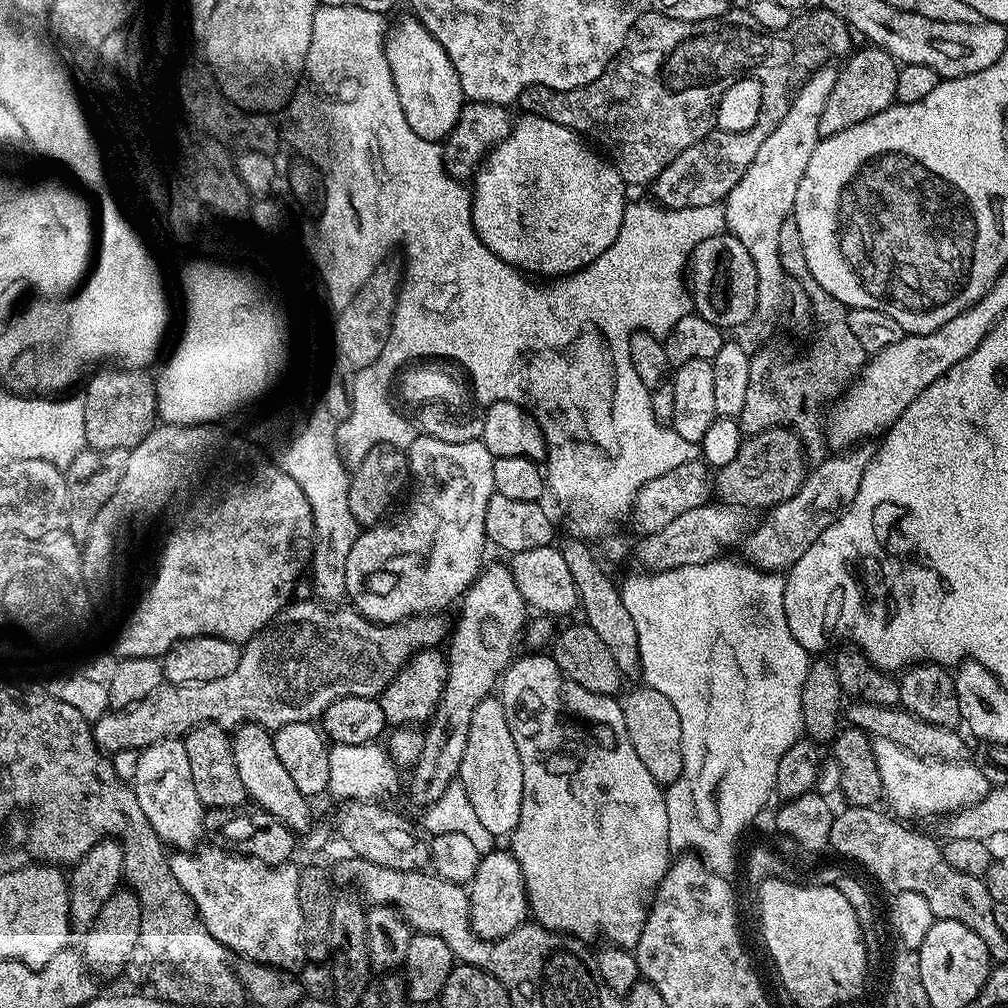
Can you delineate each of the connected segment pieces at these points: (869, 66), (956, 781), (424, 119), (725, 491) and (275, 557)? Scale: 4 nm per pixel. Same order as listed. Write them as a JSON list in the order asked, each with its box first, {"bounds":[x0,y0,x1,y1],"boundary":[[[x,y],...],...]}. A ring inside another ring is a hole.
[{"bounds":[818,46,898,138],"boundary":[[[875,46],[863,47],[857,47],[841,63],[845,64],[839,65],[830,98],[826,98],[826,106],[818,117],[818,134],[821,138],[842,134],[842,130],[850,130],[850,126],[858,126],[858,122],[866,122],[866,118],[874,118],[874,114],[882,114],[882,110],[896,103],[898,61],[886,54],[886,50]]]},{"bounds":[872,736,990,818],"boundary":[[[881,736],[873,739],[872,753],[874,762],[878,762],[878,775],[882,778],[883,799],[892,803],[891,811],[900,818],[908,818],[904,816],[943,817],[949,812],[956,812],[959,808],[965,808],[986,798],[990,787],[985,776],[978,770],[978,766],[972,762],[923,760]]]},{"bounds":[386,14,466,141],"boundary":[[[407,14],[386,32],[386,51],[392,64],[396,89],[408,121],[424,140],[443,141],[454,130],[462,114],[466,97],[458,70],[450,62],[450,54],[442,50],[442,42],[426,30],[424,23],[414,14]]]},{"bounds":[714,428,804,510],"boundary":[[[771,428],[751,433],[737,456],[726,466],[715,469],[714,496],[721,504],[742,506],[749,510],[767,510],[794,498],[804,485],[804,444],[791,428]]]},{"bounds":[82,423,318,660],"boundary":[[[157,423],[156,427],[150,430],[150,434],[146,434],[146,438],[142,438],[142,442],[138,442],[138,446],[130,450],[130,462],[126,462],[126,474],[122,474],[118,490],[114,490],[114,494],[110,494],[110,502],[106,502],[102,510],[98,510],[90,526],[90,534],[82,542],[84,582],[88,586],[91,599],[99,607],[101,604],[116,623],[115,651],[121,657],[133,660],[164,658],[177,646],[189,640],[197,640],[199,636],[213,636],[229,640],[232,644],[247,645],[265,631],[263,628],[284,607],[289,607],[288,599],[291,598],[296,583],[303,576],[305,579],[313,563],[314,553],[318,548],[316,515],[312,509],[312,502],[306,498],[302,486],[298,486],[298,482],[294,482],[294,478],[290,478],[290,474],[286,474],[267,455],[260,456],[261,449],[255,443],[247,444],[242,437],[231,436],[222,429],[223,427],[211,424]]]}]

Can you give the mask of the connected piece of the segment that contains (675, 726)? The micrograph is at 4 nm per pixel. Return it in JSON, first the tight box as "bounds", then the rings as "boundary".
{"bounds":[620,686,682,786],"boundary":[[[647,686],[639,687],[625,691],[620,700],[622,718],[626,718],[626,734],[630,734],[630,742],[634,742],[642,766],[650,770],[650,778],[667,786],[682,774],[682,722],[678,722],[678,710],[674,710],[666,694],[658,694],[658,690]]]}

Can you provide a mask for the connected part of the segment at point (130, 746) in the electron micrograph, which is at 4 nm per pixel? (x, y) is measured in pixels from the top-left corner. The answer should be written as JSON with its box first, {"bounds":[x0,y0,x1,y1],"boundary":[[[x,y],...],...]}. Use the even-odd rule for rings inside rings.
{"bounds":[92,602,450,754],"boundary":[[[315,602],[316,604],[300,604],[296,609],[291,609],[293,620],[289,624],[284,624],[277,630],[273,636],[265,635],[255,646],[249,647],[241,657],[241,665],[237,672],[230,674],[226,678],[218,678],[218,682],[208,682],[206,684],[178,684],[175,686],[165,686],[156,693],[155,696],[131,707],[129,710],[109,711],[107,714],[95,721],[92,733],[96,739],[96,743],[101,749],[108,754],[119,754],[121,752],[136,752],[154,746],[163,740],[175,740],[183,738],[189,732],[195,731],[196,728],[203,727],[204,724],[216,724],[218,727],[225,730],[235,730],[243,727],[244,724],[260,724],[261,727],[267,730],[275,730],[282,726],[290,726],[291,723],[306,722],[307,724],[319,721],[323,717],[324,712],[334,702],[338,702],[347,696],[370,696],[373,698],[379,697],[380,693],[384,692],[395,676],[404,669],[404,665],[408,663],[412,657],[417,656],[420,652],[436,650],[441,647],[449,639],[450,624],[443,619],[440,614],[429,614],[426,616],[414,616],[410,620],[403,620],[400,624],[374,624],[372,621],[360,615],[359,612],[351,607],[341,607],[339,610],[333,610],[331,607],[325,606],[323,603]]]}

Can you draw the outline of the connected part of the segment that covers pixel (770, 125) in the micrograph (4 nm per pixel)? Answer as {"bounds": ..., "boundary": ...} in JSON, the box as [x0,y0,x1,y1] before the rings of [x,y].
{"bounds":[654,6,854,208],"boundary":[[[817,6],[813,12],[801,11],[793,15],[790,26],[775,33],[774,50],[755,69],[755,79],[762,84],[762,108],[758,120],[748,130],[741,133],[728,133],[713,130],[703,136],[694,146],[686,146],[662,174],[654,181],[655,199],[666,208],[697,208],[698,206],[719,205],[738,186],[742,174],[754,162],[757,150],[762,142],[770,138],[770,134],[782,122],[788,109],[790,97],[796,89],[818,68],[825,67],[835,56],[844,58],[853,51],[854,33],[848,23],[823,6]]]}

